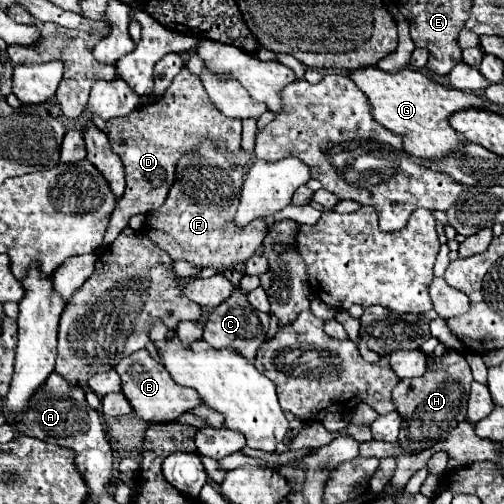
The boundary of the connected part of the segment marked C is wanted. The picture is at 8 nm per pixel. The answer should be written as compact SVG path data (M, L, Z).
M236 289L230 299L226 299L224 303L220 303L218 307L212 309L206 325L204 325L204 335L202 339L214 347L214 349L224 349L224 347L230 347L234 349L236 353L240 353L242 357L246 359L254 359L258 347L264 343L266 339L266 333L268 333L268 323L270 323L270 315L268 313L262 313L262 311L254 311L254 307L250 307L246 295Z

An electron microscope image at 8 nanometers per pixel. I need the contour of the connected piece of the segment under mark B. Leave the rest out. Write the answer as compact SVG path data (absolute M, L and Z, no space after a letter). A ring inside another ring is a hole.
M146 349L136 351L134 355L128 355L126 359L122 359L116 367L116 373L122 379L122 393L126 395L126 399L130 401L134 413L148 421L148 423L166 423L166 421L174 421L178 419L182 413L200 407L202 401L198 397L198 393L190 387L182 387L178 385L170 373L166 371L166 367L158 361L154 361L150 357L150 353Z

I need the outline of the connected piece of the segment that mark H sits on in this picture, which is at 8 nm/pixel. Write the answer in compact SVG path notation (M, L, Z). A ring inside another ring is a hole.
M442 343L428 357L426 373L422 377L400 379L392 391L392 403L404 419L398 435L400 447L406 453L418 453L446 439L446 435L466 417L466 401L472 381L472 371L464 355Z

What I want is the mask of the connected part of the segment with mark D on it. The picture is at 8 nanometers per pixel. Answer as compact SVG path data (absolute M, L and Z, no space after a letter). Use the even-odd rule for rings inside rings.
M186 67L174 77L166 93L150 103L136 107L126 117L114 117L108 123L108 139L116 155L120 155L126 171L126 191L116 203L110 217L108 231L104 235L104 245L110 245L118 233L128 225L128 219L136 213L150 213L158 209L176 179L176 163L182 155L194 153L206 139L218 147L222 153L240 151L242 121L224 117L208 99L198 75L190 73Z

